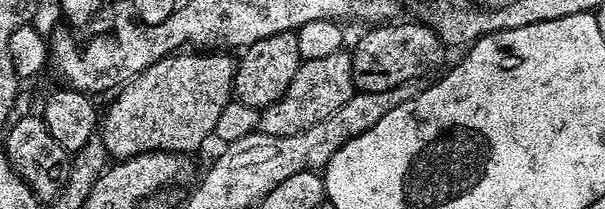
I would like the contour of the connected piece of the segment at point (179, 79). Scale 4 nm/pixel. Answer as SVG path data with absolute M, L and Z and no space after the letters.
M177 52L137 74L119 91L121 94L113 100L108 115L102 118L102 137L113 159L127 160L135 154L148 154L152 150L193 152L208 137L211 139L215 135L218 116L222 116L222 108L226 108L234 94L236 62L228 52L208 53L212 52Z

